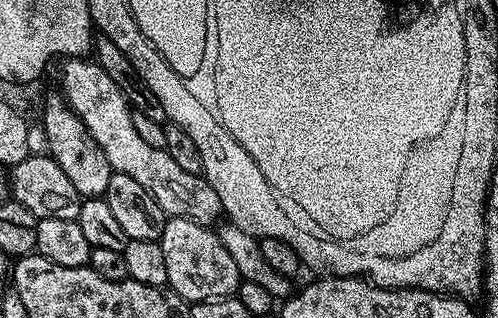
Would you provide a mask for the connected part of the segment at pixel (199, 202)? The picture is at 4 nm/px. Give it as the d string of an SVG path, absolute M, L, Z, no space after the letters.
M69 59L65 65L65 89L63 95L83 119L87 131L95 139L95 143L107 155L107 163L115 173L131 175L136 179L163 207L166 218L186 217L200 225L212 226L213 221L222 220L219 195L202 175L191 175L191 171L183 171L166 149L151 147L139 139L139 134L132 126L131 106L120 87L103 71L103 67L93 59Z

